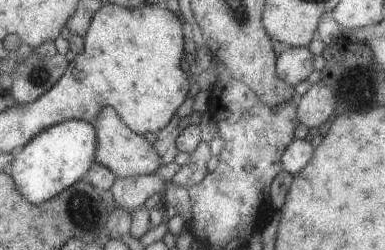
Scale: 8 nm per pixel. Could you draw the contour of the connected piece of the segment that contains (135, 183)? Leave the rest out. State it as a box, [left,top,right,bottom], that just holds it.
[108,174,170,212]

